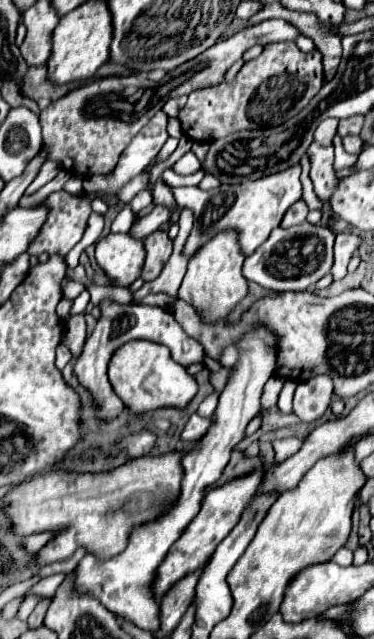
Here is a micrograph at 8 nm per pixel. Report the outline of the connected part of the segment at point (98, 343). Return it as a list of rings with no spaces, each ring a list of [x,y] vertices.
[[[112,299],[100,301],[100,319],[96,323],[94,333],[84,343],[84,349],[82,349],[76,365],[74,365],[74,375],[78,377],[78,383],[92,393],[94,407],[98,411],[96,417],[102,419],[102,421],[116,419],[124,409],[124,403],[114,395],[114,391],[110,387],[106,369],[108,369],[108,361],[112,359],[114,351],[118,347],[122,347],[124,343],[132,341],[132,339],[146,339],[146,341],[152,341],[152,343],[166,345],[170,349],[172,357],[184,367],[188,367],[192,363],[198,363],[204,357],[202,345],[196,339],[186,335],[186,331],[174,319],[172,311],[166,311],[158,305],[136,305],[134,307],[134,305],[118,305]]]

